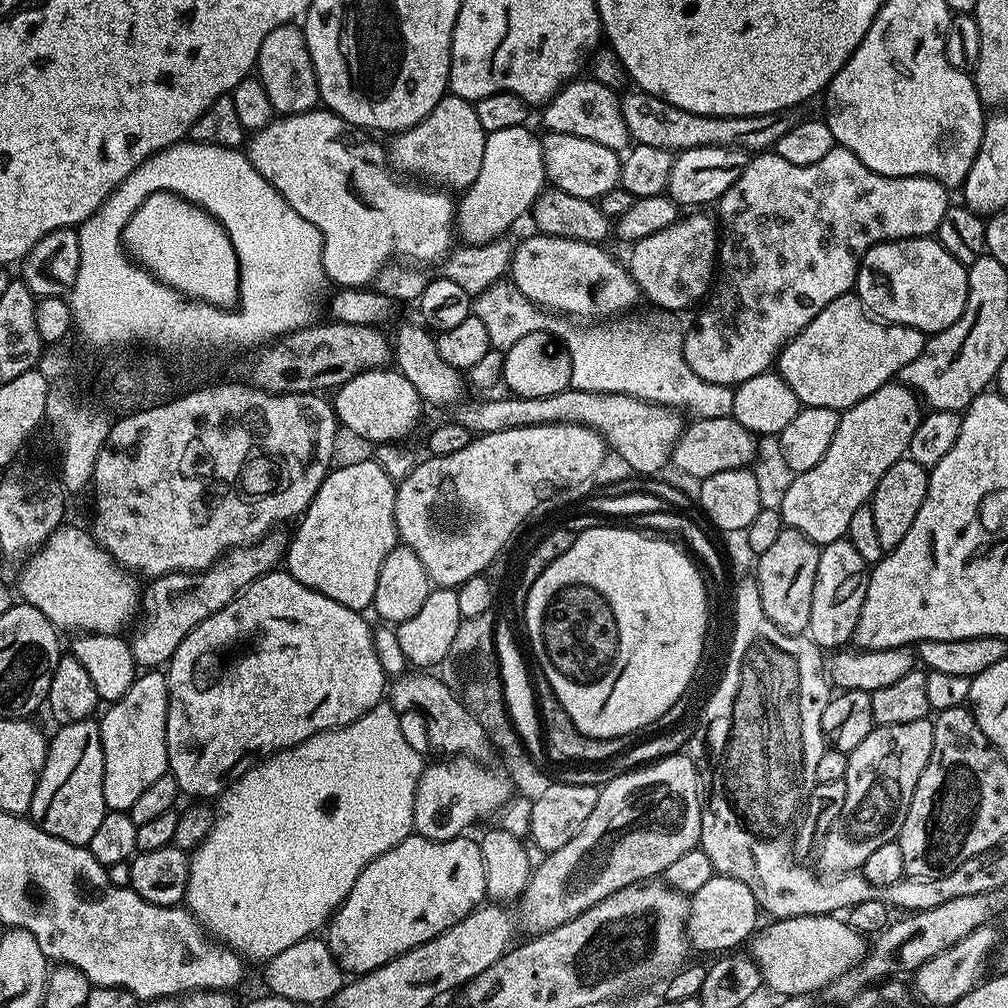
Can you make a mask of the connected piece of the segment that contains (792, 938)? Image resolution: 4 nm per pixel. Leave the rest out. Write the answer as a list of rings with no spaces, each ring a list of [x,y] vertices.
[[[839,915],[830,916],[799,916],[785,920],[772,920],[755,933],[756,952],[754,959],[760,968],[760,978],[777,992],[777,997],[812,996],[816,991],[827,989],[839,976],[846,974],[860,963],[866,951],[865,937],[859,936]]]

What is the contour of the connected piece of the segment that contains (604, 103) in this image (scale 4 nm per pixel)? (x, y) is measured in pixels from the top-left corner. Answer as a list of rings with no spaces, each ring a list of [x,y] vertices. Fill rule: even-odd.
[[[591,78],[580,79],[569,80],[547,104],[543,105],[545,129],[548,132],[590,138],[590,142],[598,142],[610,150],[623,153],[629,147],[630,137],[626,130],[626,122],[622,118],[620,96],[602,82]]]

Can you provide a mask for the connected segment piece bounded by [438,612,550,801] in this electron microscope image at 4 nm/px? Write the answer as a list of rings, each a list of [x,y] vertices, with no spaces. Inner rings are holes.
[[[492,612],[478,614],[478,618],[463,618],[458,626],[458,634],[454,637],[446,658],[438,666],[440,680],[448,687],[450,694],[466,706],[470,718],[482,726],[489,745],[504,759],[508,767],[507,779],[517,797],[534,801],[546,790],[550,777],[543,772],[541,765],[528,756],[520,736],[512,725],[507,712],[506,698],[503,697],[502,678],[499,674],[499,662],[496,660],[495,642],[497,617]]]

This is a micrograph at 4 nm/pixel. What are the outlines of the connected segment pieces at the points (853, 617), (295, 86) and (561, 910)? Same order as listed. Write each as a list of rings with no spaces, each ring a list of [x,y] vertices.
[[[847,538],[821,547],[807,630],[807,635],[821,650],[843,649],[855,637],[862,602],[866,602],[869,571],[870,566]]]
[[[295,23],[283,24],[266,34],[256,59],[255,71],[262,86],[266,86],[266,94],[270,94],[273,113],[310,112],[317,107],[320,91],[316,85],[316,71],[304,33]]]
[[[684,754],[670,755],[655,763],[645,764],[643,767],[637,767],[631,771],[622,771],[619,776],[614,777],[613,780],[600,788],[598,802],[594,802],[594,811],[591,812],[590,818],[586,818],[586,822],[582,822],[582,830],[578,830],[578,834],[574,834],[574,838],[570,838],[570,842],[566,842],[566,846],[547,853],[543,857],[544,861],[540,865],[537,863],[533,867],[532,876],[528,879],[528,885],[524,888],[524,895],[519,897],[518,900],[518,905],[520,904],[521,910],[524,911],[524,920],[528,923],[529,933],[539,934],[554,930],[558,926],[578,918],[578,914],[582,914],[590,906],[602,902],[602,898],[606,898],[634,882],[642,882],[643,880],[659,877],[673,862],[678,862],[678,858],[682,858],[682,854],[686,854],[690,849],[699,845],[701,811],[702,788],[696,785],[695,766],[684,757]]]

